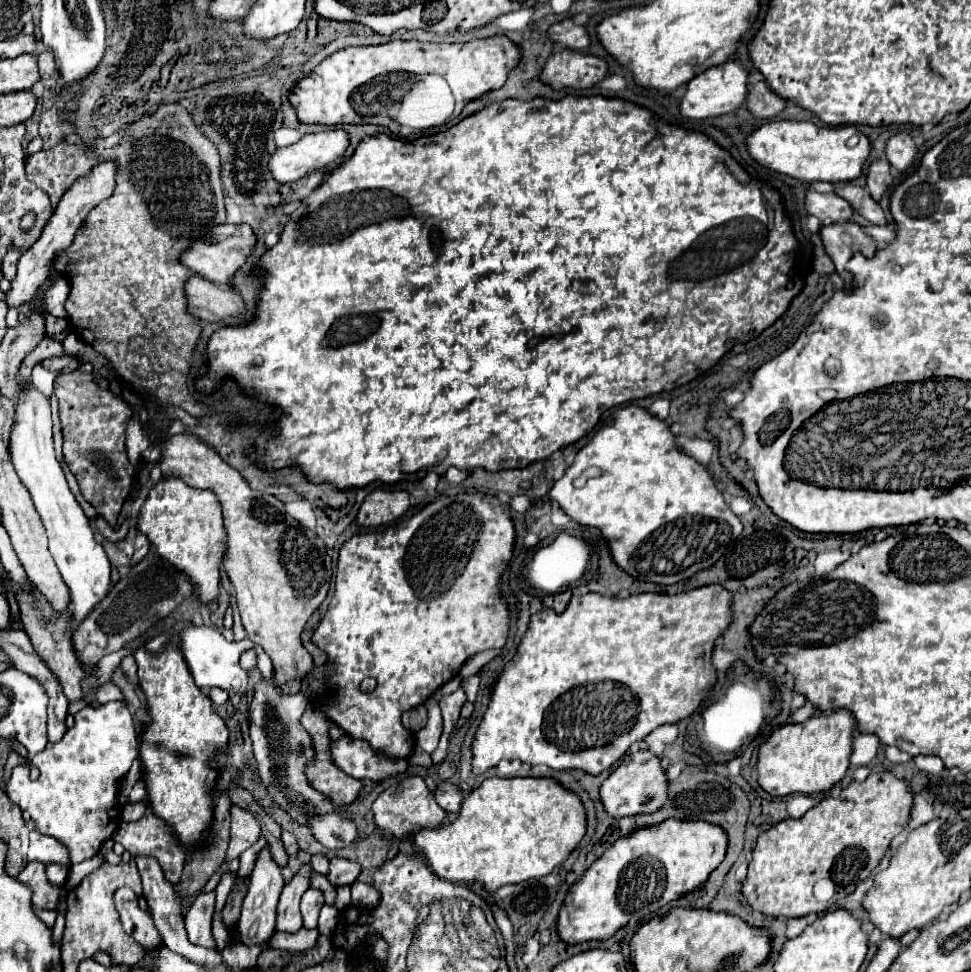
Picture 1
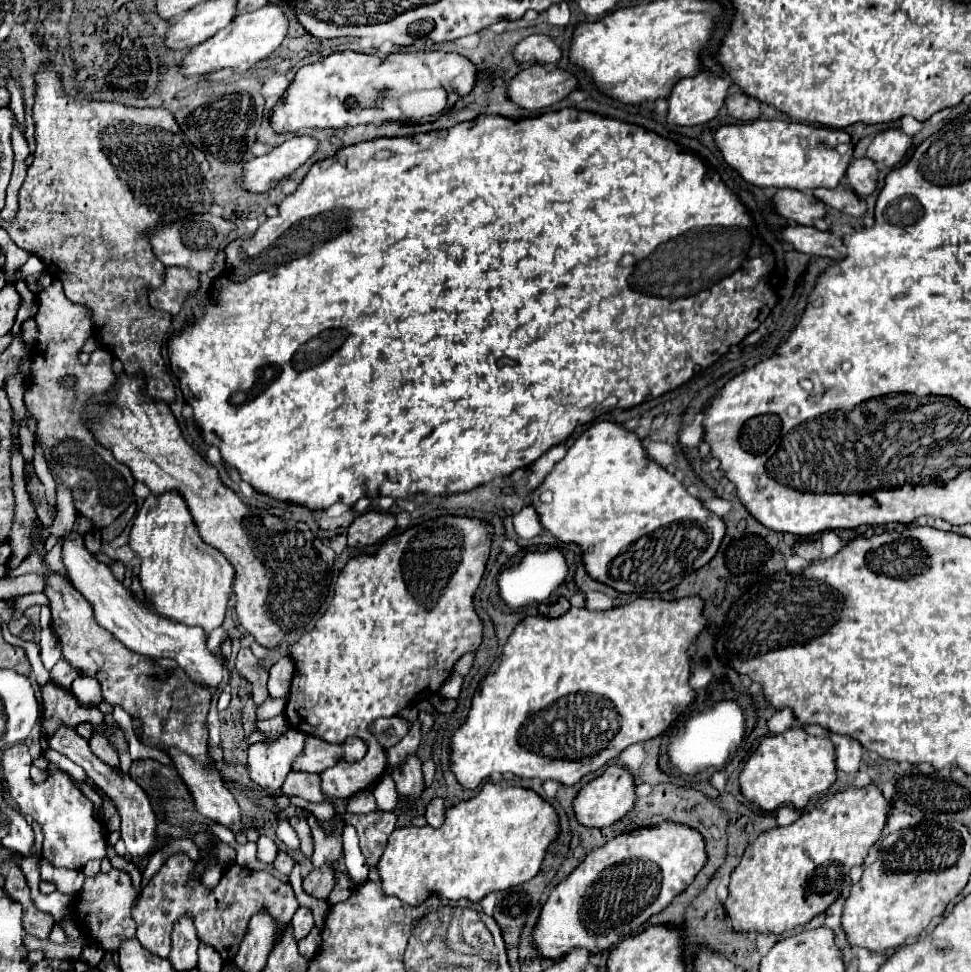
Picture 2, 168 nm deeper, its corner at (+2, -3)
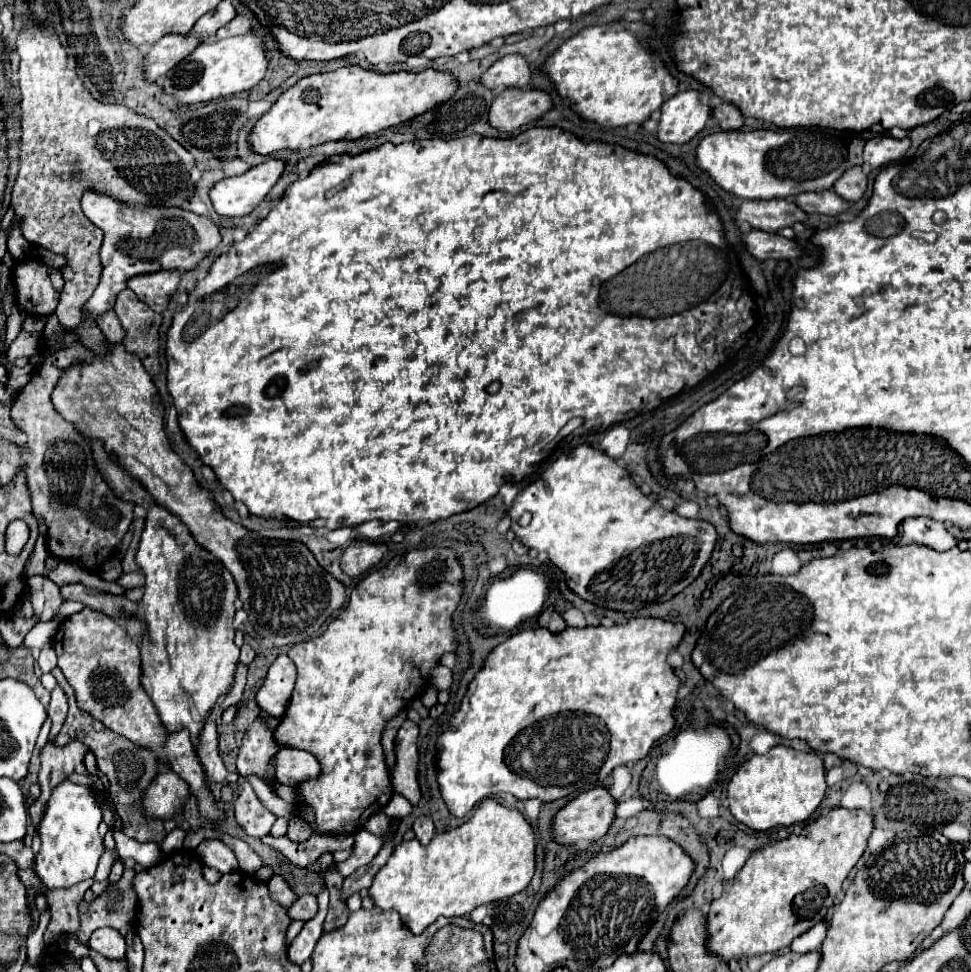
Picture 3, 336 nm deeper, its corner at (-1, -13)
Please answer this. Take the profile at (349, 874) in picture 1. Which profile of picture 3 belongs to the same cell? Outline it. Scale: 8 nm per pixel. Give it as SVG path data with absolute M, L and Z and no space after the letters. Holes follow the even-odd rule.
M305 894L301 898L297 898L297 902L291 906L289 910L291 920L301 920L307 922L317 914L317 898L313 894Z

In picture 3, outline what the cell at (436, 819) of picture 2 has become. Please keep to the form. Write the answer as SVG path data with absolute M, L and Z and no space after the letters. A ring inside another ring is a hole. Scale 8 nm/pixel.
M419 816L419 818L413 822L415 838L417 838L423 846L427 846L427 844L431 842L433 830L435 830L435 826L433 826L433 820L431 820L429 816Z

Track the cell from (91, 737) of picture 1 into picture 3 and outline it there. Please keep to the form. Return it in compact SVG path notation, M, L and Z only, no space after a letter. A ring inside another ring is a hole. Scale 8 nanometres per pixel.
M67 780L53 790L43 820L39 824L41 850L37 854L37 876L49 890L71 888L81 880L93 878L99 856L105 850L103 838L97 832L99 822L101 808L97 806L97 800L89 788L81 788L79 784Z

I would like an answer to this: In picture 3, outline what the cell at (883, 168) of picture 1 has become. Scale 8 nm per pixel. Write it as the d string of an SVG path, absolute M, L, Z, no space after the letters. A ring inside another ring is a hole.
M851 166L851 168L847 168L847 170L839 176L839 182L835 182L835 186L833 186L833 190L835 190L841 198L845 198L845 200L849 200L849 202L859 200L859 198L865 194L865 188L867 188L867 176L863 174L861 166Z

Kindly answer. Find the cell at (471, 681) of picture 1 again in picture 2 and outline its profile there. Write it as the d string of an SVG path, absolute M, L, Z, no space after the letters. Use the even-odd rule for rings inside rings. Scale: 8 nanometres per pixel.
M456 672L448 676L448 680L442 684L440 688L440 694L444 698L458 698L460 696L460 690L462 690L462 676L458 676Z

